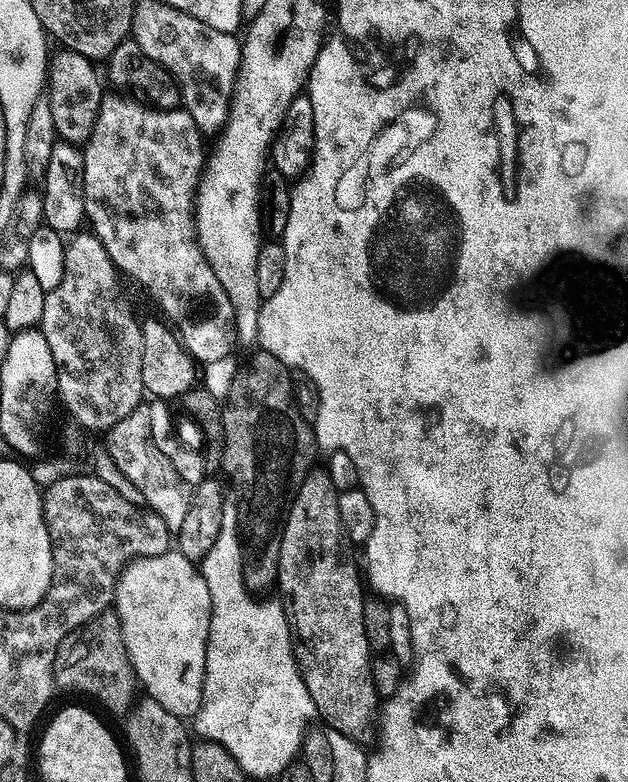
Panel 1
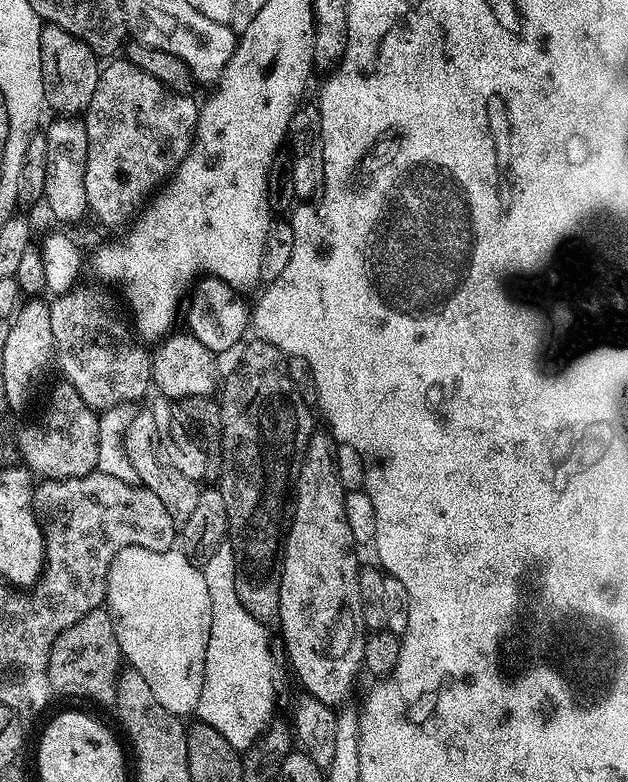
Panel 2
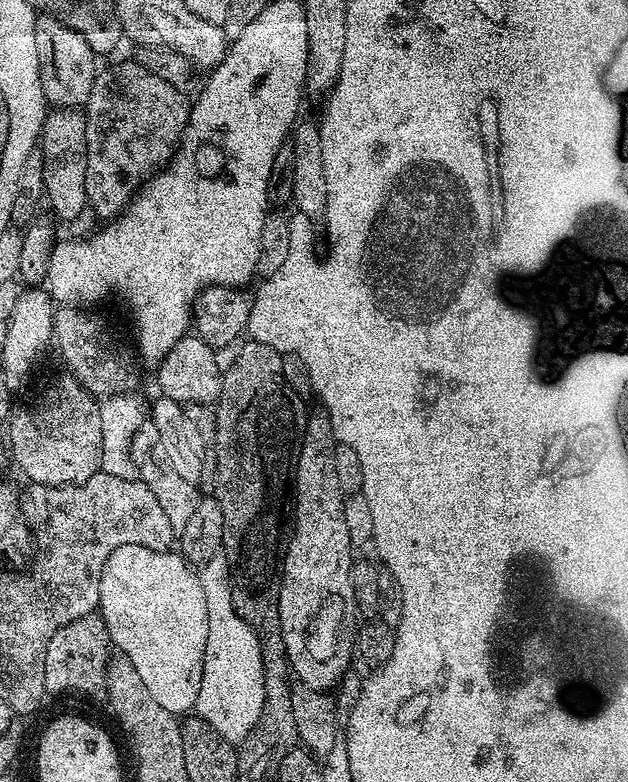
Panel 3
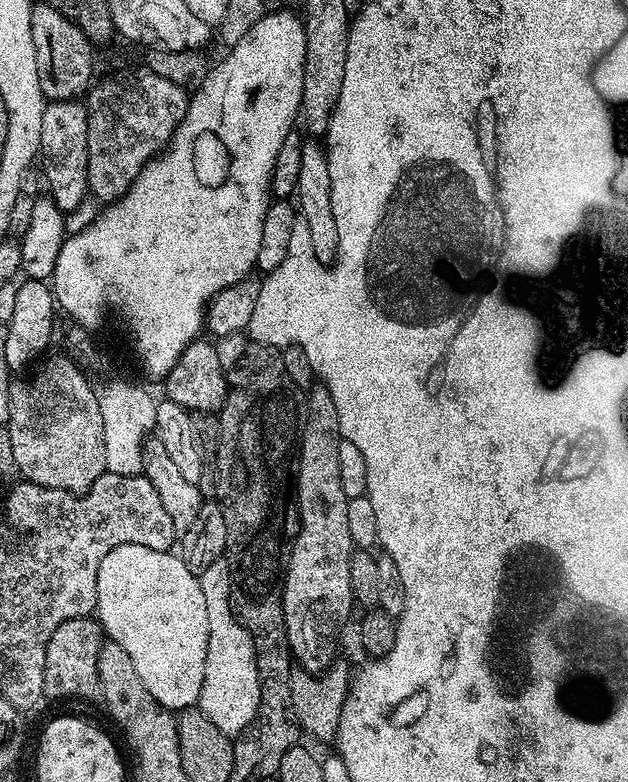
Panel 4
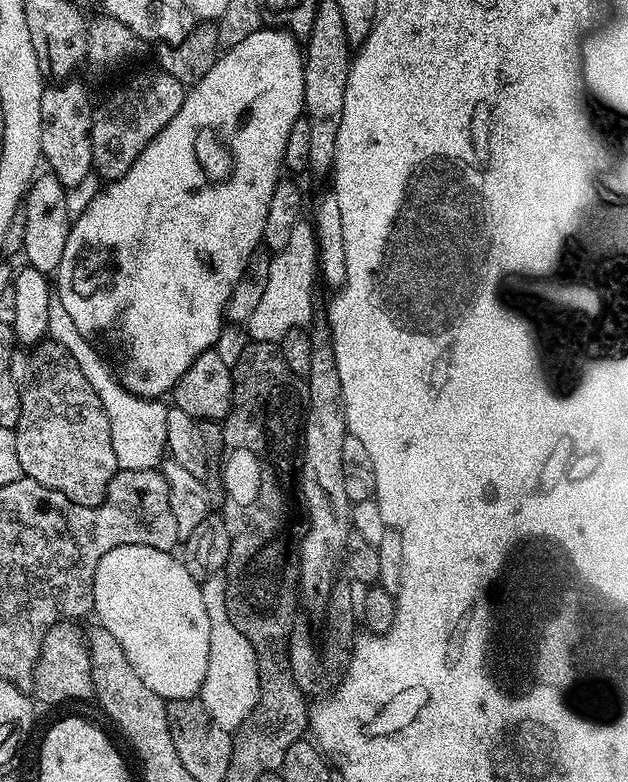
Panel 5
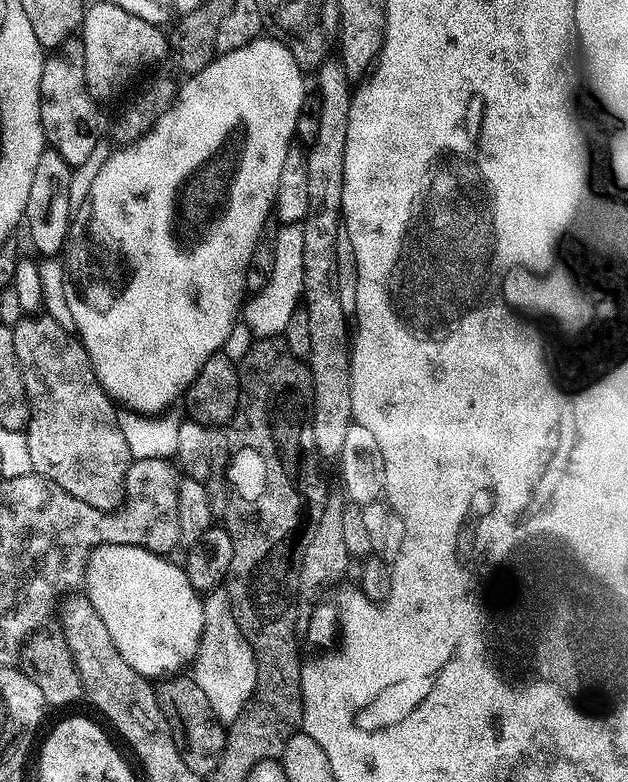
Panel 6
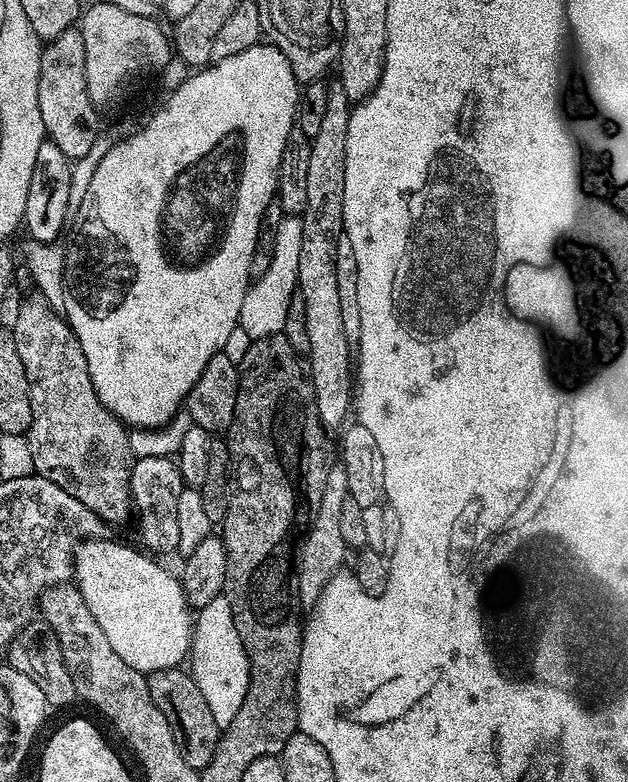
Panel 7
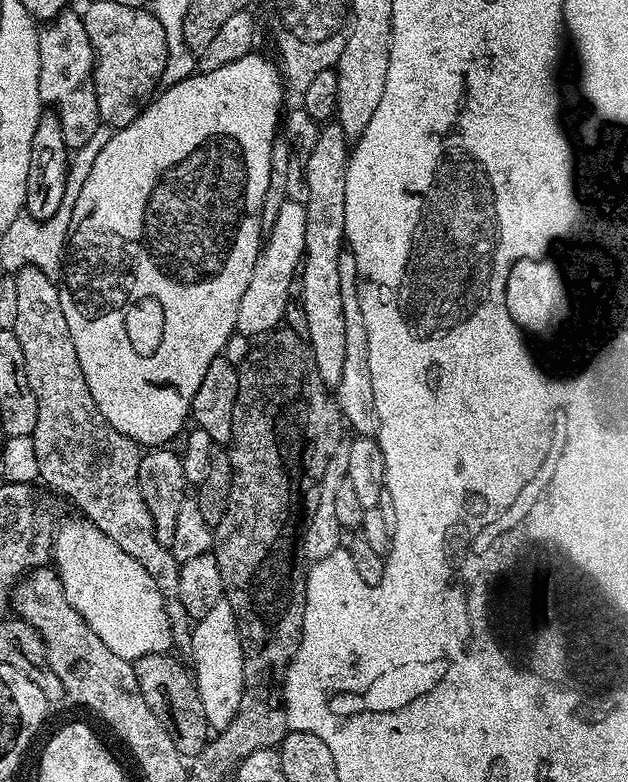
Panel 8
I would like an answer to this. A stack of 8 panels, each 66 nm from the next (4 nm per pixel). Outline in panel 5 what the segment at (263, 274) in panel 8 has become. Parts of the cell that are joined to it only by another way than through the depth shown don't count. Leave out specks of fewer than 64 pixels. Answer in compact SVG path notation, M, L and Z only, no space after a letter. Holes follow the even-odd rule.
M301 220L293 227L289 241L281 252L271 257L268 281L254 314L250 314L246 332L253 341L283 341L291 328L300 328L312 316L312 291L318 279L318 255L315 227Z

